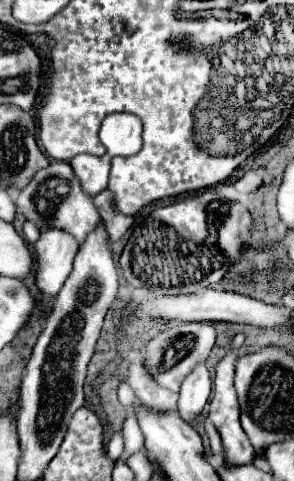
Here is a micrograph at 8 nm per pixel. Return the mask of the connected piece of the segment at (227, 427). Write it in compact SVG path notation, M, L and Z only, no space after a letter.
M237 334L233 336L231 340L231 346L227 350L227 354L219 360L217 364L217 376L215 376L215 382L213 382L213 394L211 394L211 402L209 402L209 420L213 422L213 426L219 430L221 438L223 438L223 458L227 464L251 464L253 458L255 458L255 450L249 442L249 438L245 436L241 424L239 424L239 400L237 400L237 392L235 392L235 386L233 386L233 378L235 378L235 362L239 358L239 348L243 346L243 340L245 336L243 334Z

